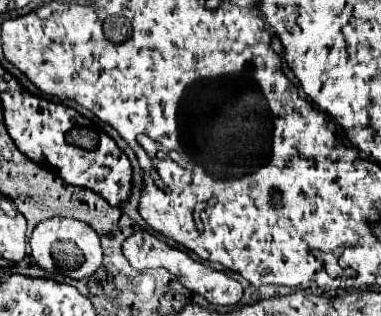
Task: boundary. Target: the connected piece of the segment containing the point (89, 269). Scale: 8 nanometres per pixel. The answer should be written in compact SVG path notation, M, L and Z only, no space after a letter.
M48 218L36 224L30 236L30 248L32 256L44 270L56 272L58 264L60 272L70 278L84 278L88 274L94 274L102 264L102 246L98 234L90 224L74 218Z

